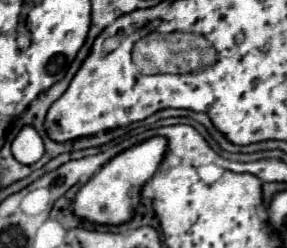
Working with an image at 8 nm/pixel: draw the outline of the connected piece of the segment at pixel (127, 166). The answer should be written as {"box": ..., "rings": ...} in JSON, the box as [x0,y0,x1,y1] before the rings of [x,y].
{"box":[72,137,166,225],"rings":[[[152,137],[148,141],[142,141],[122,153],[118,153],[114,159],[110,159],[86,185],[82,185],[74,197],[72,209],[74,215],[98,225],[122,225],[128,223],[136,213],[136,207],[140,203],[140,191],[144,183],[156,173],[160,161],[166,153],[166,139],[164,137]]]}

